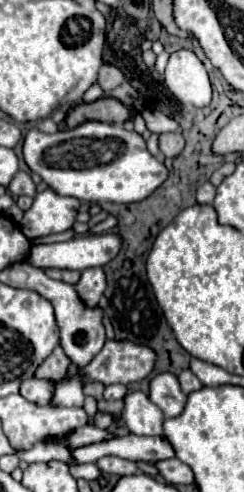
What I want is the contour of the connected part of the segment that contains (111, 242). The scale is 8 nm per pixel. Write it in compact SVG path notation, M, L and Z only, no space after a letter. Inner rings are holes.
M97 234L97 236L77 236L67 242L33 246L27 258L29 264L37 268L65 268L65 270L85 270L93 266L105 266L121 250L119 234Z

